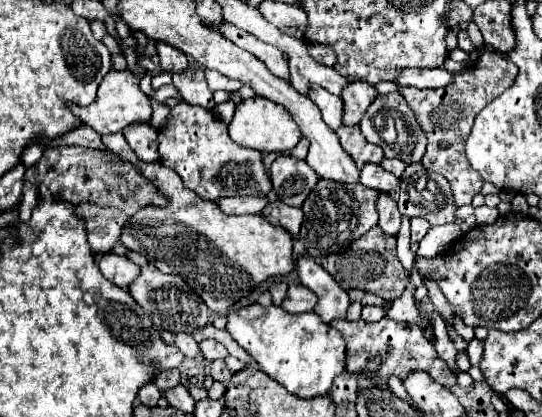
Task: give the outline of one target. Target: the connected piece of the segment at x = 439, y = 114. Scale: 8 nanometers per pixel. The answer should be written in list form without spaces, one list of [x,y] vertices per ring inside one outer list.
[[[484,52],[476,64],[468,64],[464,70],[456,72],[454,82],[450,82],[450,86],[436,90],[418,90],[418,88],[400,90],[400,94],[414,110],[418,124],[428,136],[428,148],[422,158],[422,164],[426,166],[426,170],[438,172],[450,182],[456,206],[470,204],[484,184],[482,176],[470,166],[464,154],[464,144],[472,130],[474,118],[480,114],[480,110],[484,110],[488,102],[498,98],[504,90],[508,90],[514,84],[516,74],[518,74],[516,64],[506,60],[502,54]]]

